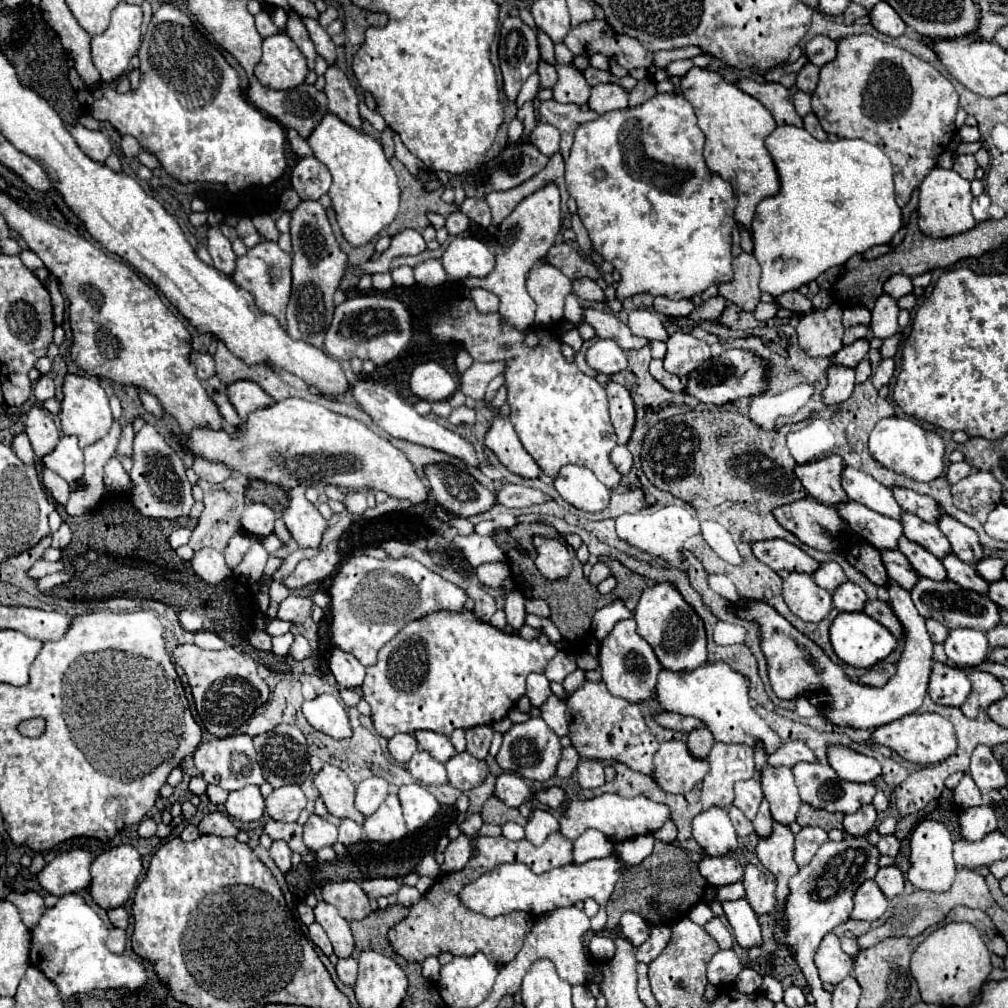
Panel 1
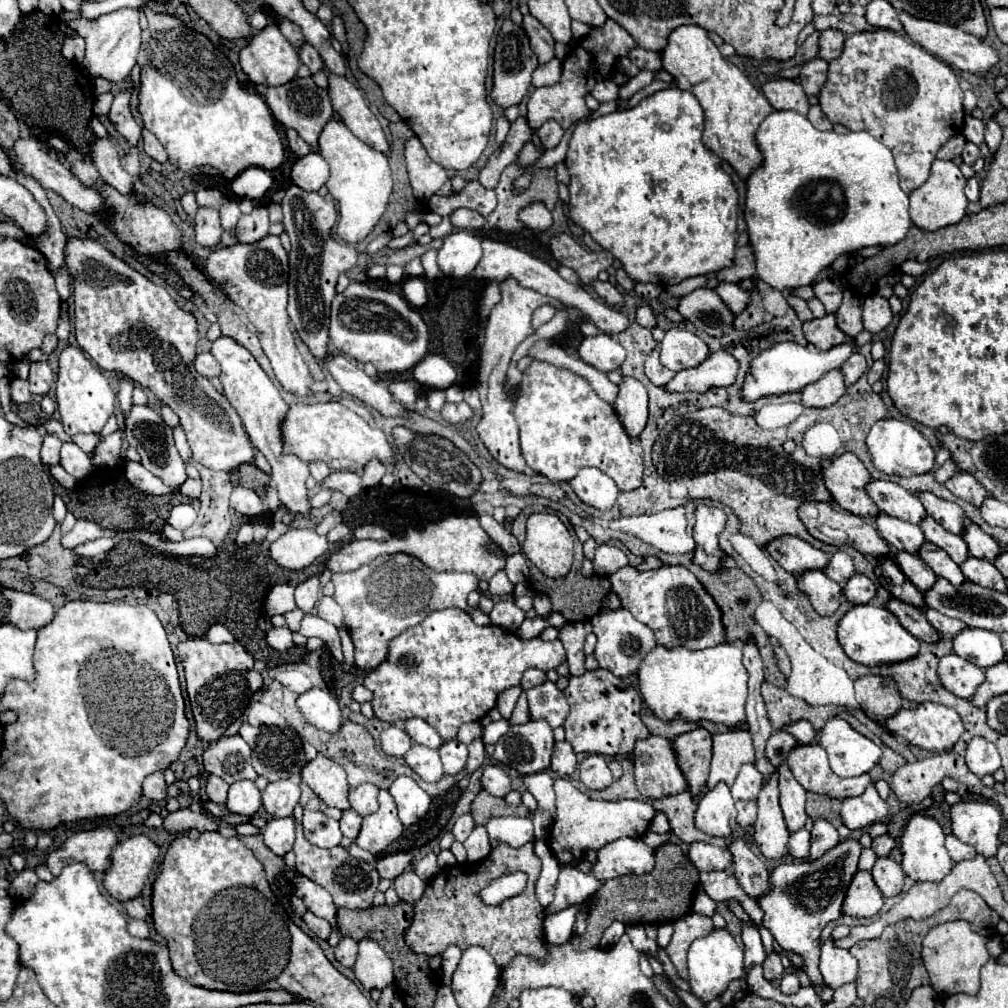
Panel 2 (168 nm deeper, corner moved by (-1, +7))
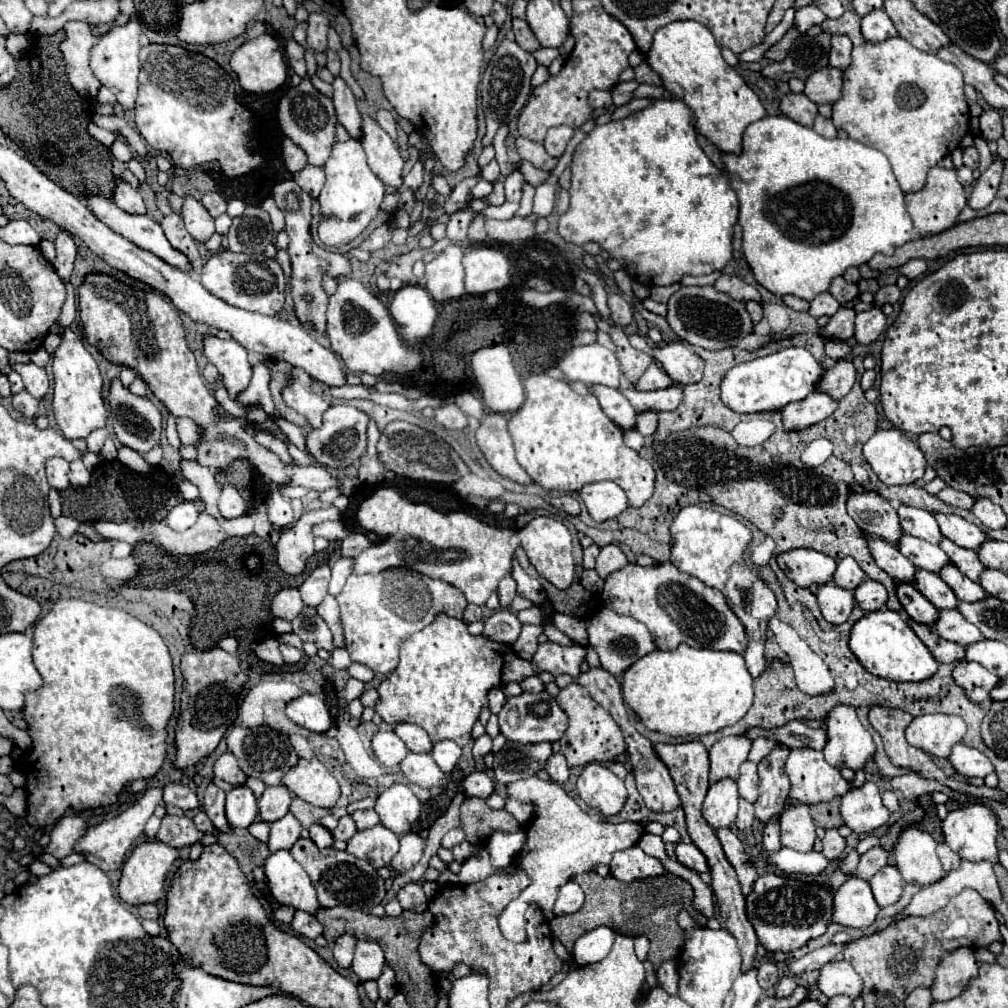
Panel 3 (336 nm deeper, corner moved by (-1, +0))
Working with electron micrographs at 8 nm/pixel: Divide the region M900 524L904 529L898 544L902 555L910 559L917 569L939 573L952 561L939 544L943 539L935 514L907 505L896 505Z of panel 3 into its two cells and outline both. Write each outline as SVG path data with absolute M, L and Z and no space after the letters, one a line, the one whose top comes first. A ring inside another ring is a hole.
M896 505L900 524L904 534L910 534L919 539L925 539L929 543L939 545L943 539L935 514L907 505Z
M910 534L902 535L897 548L902 555L910 559L917 569L925 569L933 573L939 573L952 561L939 545L934 545Z

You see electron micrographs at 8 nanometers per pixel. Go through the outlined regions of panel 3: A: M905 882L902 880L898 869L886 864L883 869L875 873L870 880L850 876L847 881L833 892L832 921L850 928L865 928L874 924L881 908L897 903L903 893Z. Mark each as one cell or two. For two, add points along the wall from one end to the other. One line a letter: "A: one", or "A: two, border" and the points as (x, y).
A: two, border (868, 881), (867, 883), (873, 898), (880, 908)

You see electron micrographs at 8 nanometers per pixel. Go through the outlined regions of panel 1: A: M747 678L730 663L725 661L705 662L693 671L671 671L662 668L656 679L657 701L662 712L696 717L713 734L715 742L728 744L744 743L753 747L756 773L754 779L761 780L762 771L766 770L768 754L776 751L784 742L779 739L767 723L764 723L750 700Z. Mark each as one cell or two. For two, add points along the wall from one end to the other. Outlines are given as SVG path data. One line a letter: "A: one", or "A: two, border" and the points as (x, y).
A: two, border (753, 746), (759, 739), (764, 745), (767, 754)

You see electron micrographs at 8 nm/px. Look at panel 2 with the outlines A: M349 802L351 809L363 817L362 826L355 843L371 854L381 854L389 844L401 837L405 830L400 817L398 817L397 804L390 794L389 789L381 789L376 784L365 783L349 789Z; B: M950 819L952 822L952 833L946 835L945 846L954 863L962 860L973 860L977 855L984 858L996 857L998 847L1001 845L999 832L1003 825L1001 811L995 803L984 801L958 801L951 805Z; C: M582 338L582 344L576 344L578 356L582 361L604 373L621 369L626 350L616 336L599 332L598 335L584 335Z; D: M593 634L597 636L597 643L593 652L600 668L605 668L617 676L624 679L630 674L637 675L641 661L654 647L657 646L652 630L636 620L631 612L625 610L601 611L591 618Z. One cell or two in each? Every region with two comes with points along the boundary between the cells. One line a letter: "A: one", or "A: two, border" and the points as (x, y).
A: two, border (381, 789), (377, 796), (378, 807), (363, 817)
B: two, border (950, 833), (969, 843), (977, 854)
C: one
D: one

